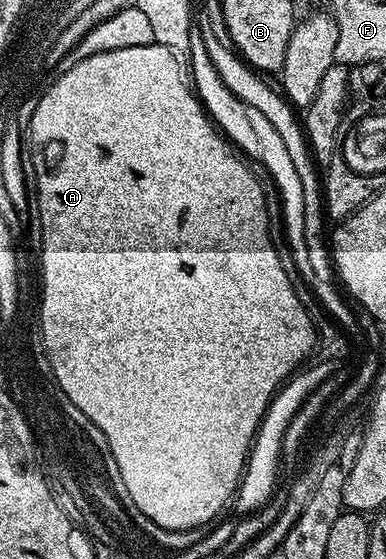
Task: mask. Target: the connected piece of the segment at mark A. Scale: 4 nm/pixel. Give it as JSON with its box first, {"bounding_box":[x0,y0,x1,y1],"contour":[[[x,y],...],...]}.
{"bounding_box":[27,43,312,532],"contour":[[[151,43],[151,44],[150,44],[150,45],[138,45],[138,46],[137,46],[137,47],[135,47],[135,48],[134,48],[134,49],[114,49],[114,50],[113,50],[113,51],[111,51],[111,52],[110,52],[110,53],[98,53],[98,54],[97,54],[97,55],[95,55],[95,56],[94,56],[94,57],[86,57],[86,58],[85,58],[85,59],[83,59],[83,61],[82,61],[82,62],[80,62],[80,63],[76,63],[76,64],[74,64],[74,66],[73,66],[73,67],[69,67],[69,68],[67,68],[67,70],[65,70],[65,71],[64,71],[64,72],[63,72],[63,73],[64,73],[64,74],[65,74],[65,75],[64,75],[64,76],[62,76],[62,77],[61,77],[61,79],[60,79],[60,80],[58,80],[58,81],[57,81],[57,83],[56,83],[56,84],[54,84],[54,85],[53,85],[53,87],[52,87],[52,88],[50,88],[50,89],[49,89],[49,91],[48,91],[48,89],[47,89],[47,90],[45,90],[45,91],[44,91],[44,92],[43,92],[43,95],[42,95],[42,97],[41,97],[41,100],[40,100],[40,101],[38,101],[38,105],[37,105],[37,107],[36,107],[36,108],[34,108],[34,109],[32,109],[32,110],[31,110],[31,111],[30,111],[30,118],[29,118],[29,119],[28,119],[28,134],[27,134],[27,137],[28,137],[28,141],[29,141],[29,144],[30,144],[30,146],[31,146],[31,148],[32,148],[32,160],[33,160],[33,161],[34,161],[34,173],[35,173],[35,174],[36,174],[36,184],[37,184],[37,185],[38,185],[38,209],[39,209],[39,210],[40,210],[40,220],[41,220],[41,221],[42,221],[42,237],[41,237],[41,238],[40,238],[40,242],[39,242],[39,244],[38,244],[38,250],[40,250],[40,271],[41,271],[41,273],[42,273],[42,274],[44,274],[44,296],[42,296],[42,297],[41,297],[41,299],[40,299],[40,326],[39,326],[39,325],[38,325],[38,332],[39,332],[39,333],[40,333],[40,335],[41,335],[41,337],[42,337],[42,339],[43,339],[43,344],[44,344],[44,351],[45,351],[45,353],[46,353],[46,355],[47,355],[47,356],[48,356],[48,361],[49,361],[49,365],[50,365],[50,366],[52,366],[52,369],[53,369],[53,377],[54,377],[54,378],[56,378],[56,379],[57,379],[57,383],[58,383],[58,385],[59,385],[59,386],[60,386],[60,387],[61,387],[61,389],[62,389],[62,393],[64,393],[64,394],[65,394],[65,395],[66,395],[66,397],[68,397],[68,398],[69,398],[69,399],[70,399],[70,401],[71,401],[71,402],[72,402],[72,403],[73,403],[73,404],[74,404],[74,405],[76,405],[76,406],[77,406],[77,407],[78,407],[78,409],[80,409],[80,410],[81,410],[81,411],[82,411],[82,413],[84,413],[84,414],[85,414],[85,415],[86,415],[86,417],[88,417],[88,418],[89,418],[89,419],[90,419],[90,421],[91,421],[91,422],[92,422],[92,423],[93,423],[93,424],[94,424],[94,425],[98,425],[98,429],[102,429],[102,437],[106,437],[106,441],[107,441],[107,442],[108,442],[108,444],[109,444],[109,445],[110,445],[110,453],[114,453],[114,461],[118,461],[118,473],[122,473],[122,481],[123,481],[123,482],[124,482],[124,484],[125,484],[125,485],[126,485],[126,493],[130,493],[130,501],[134,501],[134,505],[135,505],[135,507],[136,507],[136,508],[135,508],[135,510],[138,510],[138,511],[141,511],[141,512],[142,512],[142,513],[146,513],[146,517],[150,517],[150,521],[154,521],[154,522],[155,522],[155,523],[157,523],[157,524],[158,524],[158,525],[159,525],[159,527],[165,527],[165,529],[167,529],[167,531],[187,531],[187,532],[191,532],[191,531],[192,531],[192,530],[193,530],[193,528],[192,528],[192,527],[194,527],[194,529],[200,529],[200,528],[202,528],[202,520],[203,520],[203,519],[208,519],[208,515],[212,515],[212,511],[216,511],[216,507],[220,507],[220,503],[224,503],[224,495],[228,495],[228,491],[232,491],[232,483],[236,483],[236,471],[240,471],[240,458],[242,458],[242,453],[243,453],[243,451],[245,451],[245,450],[246,450],[246,445],[247,445],[247,443],[248,443],[248,434],[249,434],[249,433],[250,433],[250,425],[251,425],[251,424],[252,424],[252,423],[253,423],[253,421],[255,421],[255,420],[256,420],[256,414],[258,414],[258,408],[259,408],[259,407],[264,407],[264,398],[266,398],[266,396],[267,396],[267,395],[269,395],[269,394],[270,394],[270,392],[271,392],[271,391],[272,391],[272,386],[274,386],[274,381],[279,381],[279,380],[280,380],[280,375],[281,375],[281,373],[283,373],[283,371],[288,371],[288,367],[292,367],[292,363],[296,363],[296,359],[300,359],[300,355],[304,355],[304,351],[308,351],[308,343],[312,343],[312,331],[308,331],[308,314],[307,314],[307,313],[306,313],[306,309],[302,309],[302,301],[298,301],[298,297],[297,297],[297,296],[296,296],[296,294],[295,294],[295,293],[294,293],[294,289],[295,289],[295,288],[296,288],[296,286],[297,286],[297,284],[296,284],[296,283],[295,283],[295,282],[294,282],[294,279],[293,279],[293,276],[290,276],[290,275],[288,275],[288,274],[287,274],[287,273],[286,273],[286,269],[282,269],[282,261],[278,261],[278,253],[277,253],[277,252],[276,252],[276,251],[275,251],[275,250],[274,250],[274,249],[273,249],[273,248],[272,248],[272,242],[271,242],[271,241],[270,241],[270,237],[269,237],[269,236],[268,236],[268,218],[267,218],[267,217],[266,217],[266,201],[265,201],[265,200],[264,200],[264,194],[263,194],[263,193],[262,193],[262,189],[261,189],[261,188],[260,188],[260,181],[259,181],[259,178],[258,178],[258,175],[257,175],[257,172],[256,172],[256,171],[255,171],[255,170],[254,170],[254,171],[253,171],[253,172],[252,172],[252,171],[251,171],[251,169],[250,169],[250,168],[248,168],[248,167],[247,167],[247,165],[248,165],[248,166],[249,166],[249,164],[248,164],[248,163],[247,163],[247,162],[245,162],[245,160],[244,160],[244,159],[243,159],[243,158],[241,158],[241,156],[240,156],[240,155],[239,155],[239,154],[237,154],[237,152],[236,152],[236,151],[235,151],[235,150],[233,150],[233,148],[232,148],[232,147],[231,147],[231,146],[230,146],[230,143],[229,143],[229,140],[228,140],[228,139],[227,139],[227,138],[225,138],[225,136],[224,136],[224,135],[223,135],[223,134],[221,134],[221,132],[220,132],[220,131],[219,131],[219,130],[217,130],[217,128],[216,128],[216,127],[215,127],[215,126],[214,126],[214,124],[213,124],[213,122],[212,122],[212,120],[211,120],[211,118],[209,118],[209,116],[208,116],[208,115],[207,115],[207,114],[206,114],[206,112],[205,112],[205,110],[204,110],[204,108],[203,108],[203,106],[202,106],[202,104],[201,104],[201,102],[200,102],[200,100],[199,100],[199,99],[197,99],[197,98],[196,98],[196,96],[195,96],[195,94],[194,94],[194,91],[193,91],[193,88],[192,88],[192,87],[191,87],[191,86],[189,86],[189,84],[188,84],[188,83],[187,83],[187,82],[186,82],[186,75],[185,75],[185,72],[184,72],[184,75],[183,75],[183,73],[182,73],[182,72],[180,72],[180,63],[179,63],[179,62],[180,62],[180,63],[181,63],[181,60],[180,60],[180,59],[179,59],[179,58],[178,58],[178,56],[177,56],[177,54],[176,54],[176,52],[175,52],[175,51],[171,51],[171,50],[170,50],[170,49],[166,49],[166,48],[165,48],[165,47],[163,47],[163,46],[162,46],[162,45],[154,45],[154,44],[153,44],[153,43]]]}

